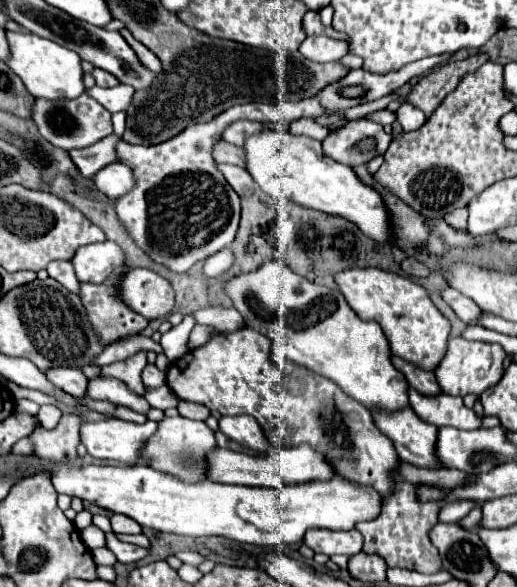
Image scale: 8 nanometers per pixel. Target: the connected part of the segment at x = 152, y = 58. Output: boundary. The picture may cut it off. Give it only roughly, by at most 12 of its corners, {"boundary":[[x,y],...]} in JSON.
{"boundary":[[120,29],[120,35],[132,45],[140,63],[154,73],[162,69],[148,47],[130,35],[128,29]]}

